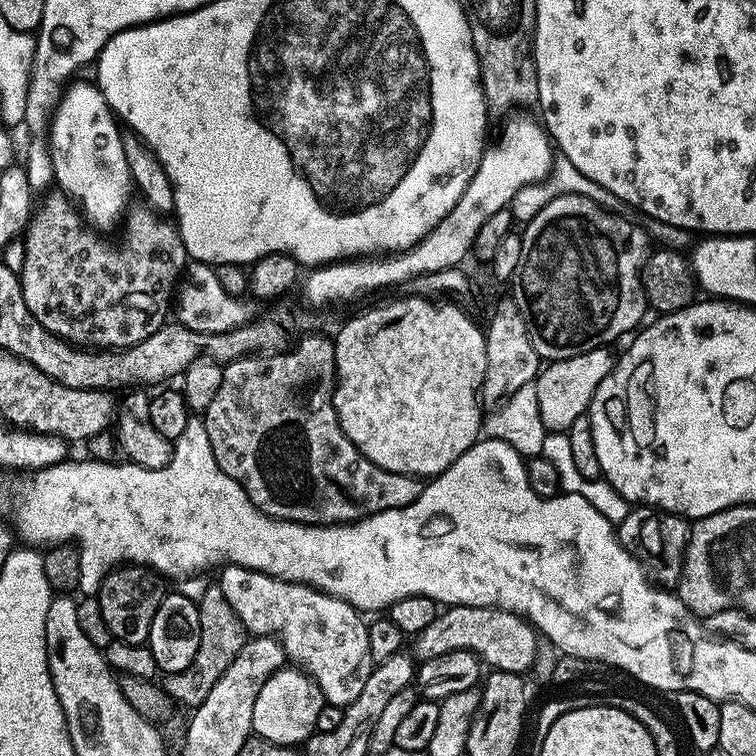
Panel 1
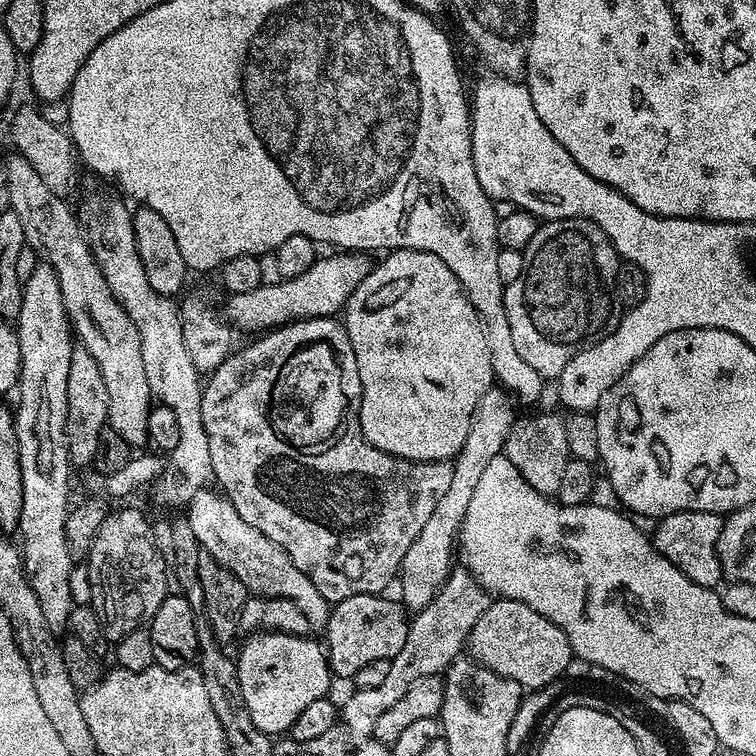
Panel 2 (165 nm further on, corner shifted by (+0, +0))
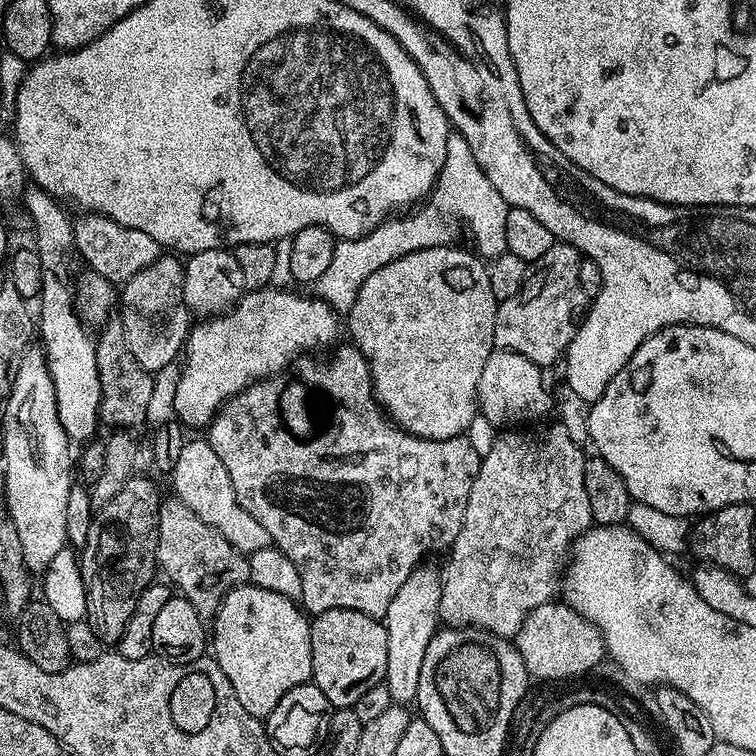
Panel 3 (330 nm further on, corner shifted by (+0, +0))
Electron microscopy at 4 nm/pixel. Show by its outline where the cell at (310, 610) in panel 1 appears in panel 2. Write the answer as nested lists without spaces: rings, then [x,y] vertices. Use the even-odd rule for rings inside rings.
[[[201,490],[186,505],[186,517],[201,549],[213,556],[226,570],[230,570],[248,587],[249,593],[261,596],[277,596],[283,600],[292,600],[302,614],[312,623],[313,629],[320,630],[328,623],[330,602],[318,594],[318,586],[290,562],[286,553],[262,530],[254,530],[250,522],[240,517],[238,510],[219,491]]]

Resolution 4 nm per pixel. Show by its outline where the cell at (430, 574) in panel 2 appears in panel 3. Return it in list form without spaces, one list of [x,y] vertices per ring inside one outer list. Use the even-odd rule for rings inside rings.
[[[417,566],[406,578],[398,594],[390,602],[382,618],[386,634],[386,674],[383,683],[388,685],[393,701],[408,706],[416,699],[418,674],[422,674],[422,658],[426,658],[426,646],[438,631],[441,623],[440,603],[442,602],[442,576],[432,568]]]

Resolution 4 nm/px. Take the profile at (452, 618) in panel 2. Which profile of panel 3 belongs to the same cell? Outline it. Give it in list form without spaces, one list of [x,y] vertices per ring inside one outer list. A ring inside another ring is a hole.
[[[552,422],[549,428],[540,428],[544,426],[532,426],[527,430],[504,430],[497,435],[495,442],[490,449],[490,454],[486,454],[480,461],[480,469],[478,474],[474,478],[474,486],[470,486],[470,498],[466,502],[466,514],[462,518],[462,526],[458,530],[458,534],[454,538],[452,547],[447,549],[446,557],[448,556],[448,565],[442,568],[442,602],[440,603],[440,618],[441,621],[447,627],[450,628],[484,628],[487,632],[493,632],[496,636],[502,636],[505,638],[515,637],[517,630],[522,626],[522,622],[525,620],[531,612],[538,606],[549,603],[553,599],[552,596],[561,591],[562,588],[562,573],[566,567],[566,557],[569,555],[572,544],[578,539],[580,535],[587,532],[589,528],[593,527],[594,521],[590,514],[590,500],[586,498],[586,478],[584,477],[584,462],[586,459],[585,449],[581,445],[576,444],[571,440],[570,434],[566,434],[566,430],[558,422]]]

